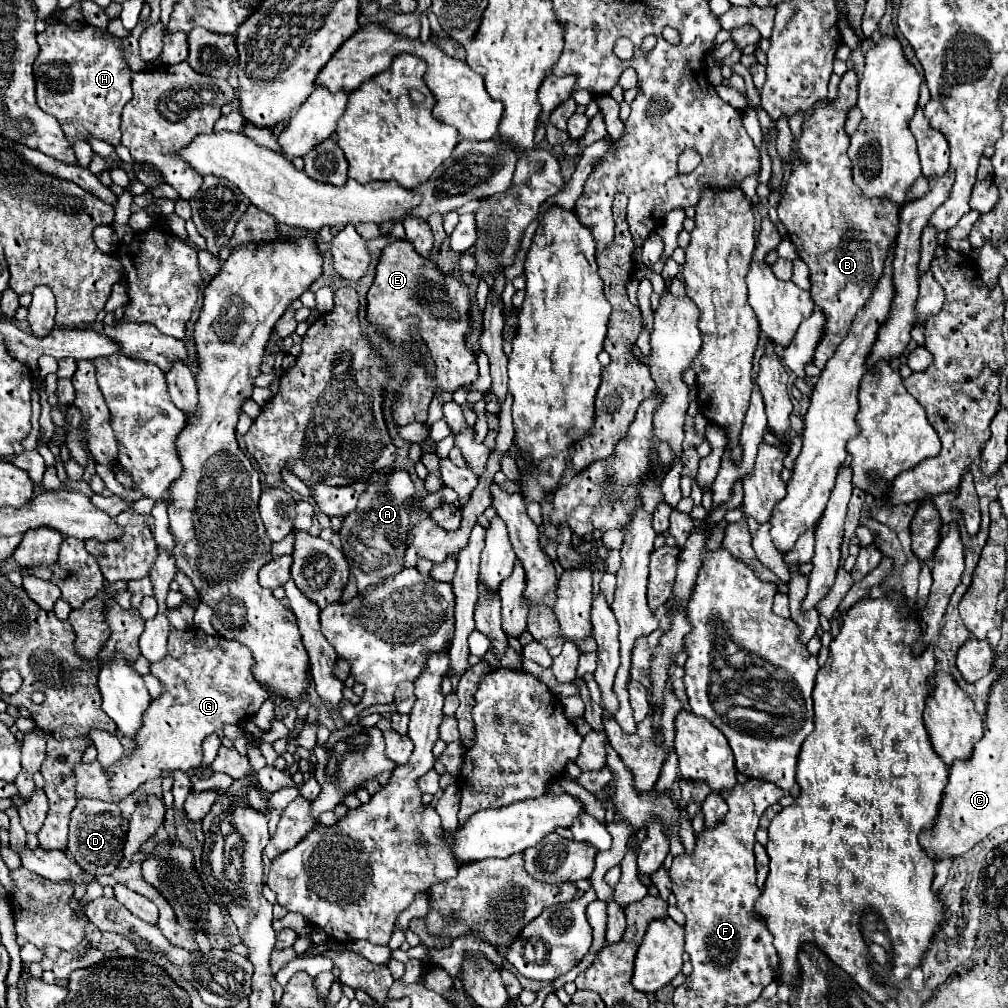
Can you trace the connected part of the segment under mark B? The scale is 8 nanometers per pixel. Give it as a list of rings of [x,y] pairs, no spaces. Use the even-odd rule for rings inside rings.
[[[847,70],[841,76],[837,98],[825,102],[825,106],[817,106],[803,122],[793,154],[787,194],[779,202],[779,220],[785,224],[789,240],[797,246],[799,258],[811,270],[813,302],[827,314],[825,336],[813,360],[819,370],[825,368],[827,360],[847,336],[857,310],[869,300],[871,290],[881,278],[889,246],[897,236],[899,208],[887,198],[867,198],[851,176],[845,120],[857,104],[857,84],[859,78],[855,70]]]

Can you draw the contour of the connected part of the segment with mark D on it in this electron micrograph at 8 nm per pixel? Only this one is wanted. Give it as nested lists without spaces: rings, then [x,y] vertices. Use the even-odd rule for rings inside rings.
[[[79,800],[71,812],[69,824],[69,854],[91,876],[111,874],[123,858],[123,846],[127,838],[127,820],[121,816],[119,806],[99,800]]]

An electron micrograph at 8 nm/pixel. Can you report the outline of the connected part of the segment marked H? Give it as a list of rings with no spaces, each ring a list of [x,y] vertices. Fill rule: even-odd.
[[[59,22],[37,34],[37,42],[41,52],[33,64],[33,76],[37,82],[39,108],[59,120],[71,144],[77,138],[85,140],[87,134],[93,134],[117,146],[121,142],[121,110],[133,96],[131,70],[123,58],[121,38],[89,24],[81,30],[73,30]]]

